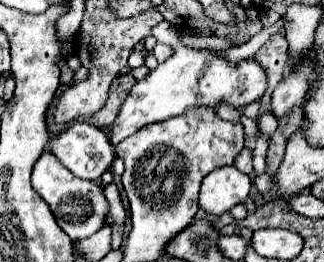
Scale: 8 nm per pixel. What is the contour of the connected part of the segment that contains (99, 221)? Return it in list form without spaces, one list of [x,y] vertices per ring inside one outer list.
[[[45,150],[39,156],[39,160],[35,162],[31,184],[39,192],[39,196],[49,204],[51,214],[55,216],[57,224],[61,226],[61,230],[71,240],[87,238],[87,236],[95,234],[97,230],[101,230],[107,224],[105,218],[107,218],[107,212],[109,212],[109,204],[103,196],[103,188],[95,182],[81,180],[81,178],[73,176],[63,164],[59,164],[59,160],[51,152]]]

